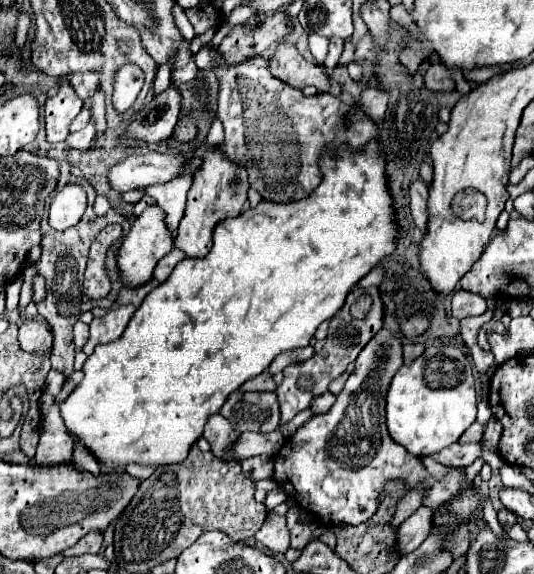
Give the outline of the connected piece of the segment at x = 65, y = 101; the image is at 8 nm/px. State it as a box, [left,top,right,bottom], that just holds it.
[45,81,83,143]

